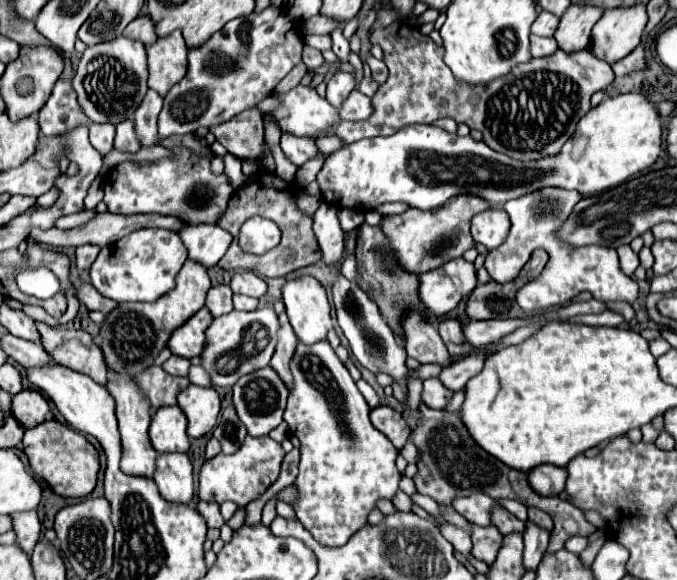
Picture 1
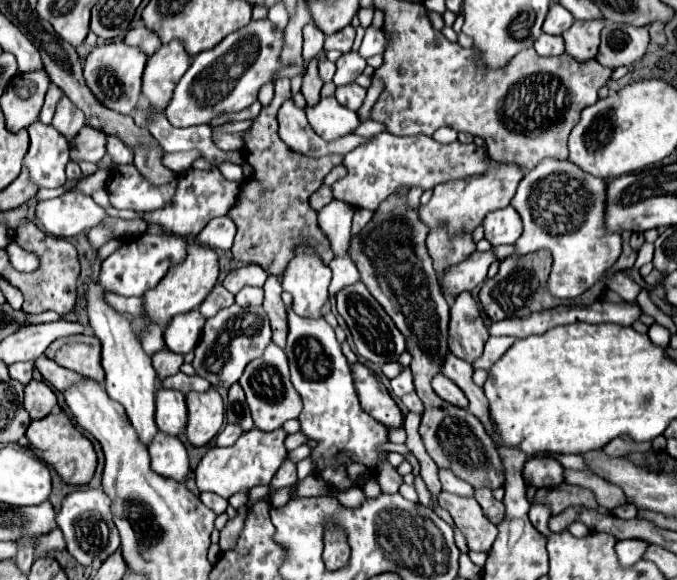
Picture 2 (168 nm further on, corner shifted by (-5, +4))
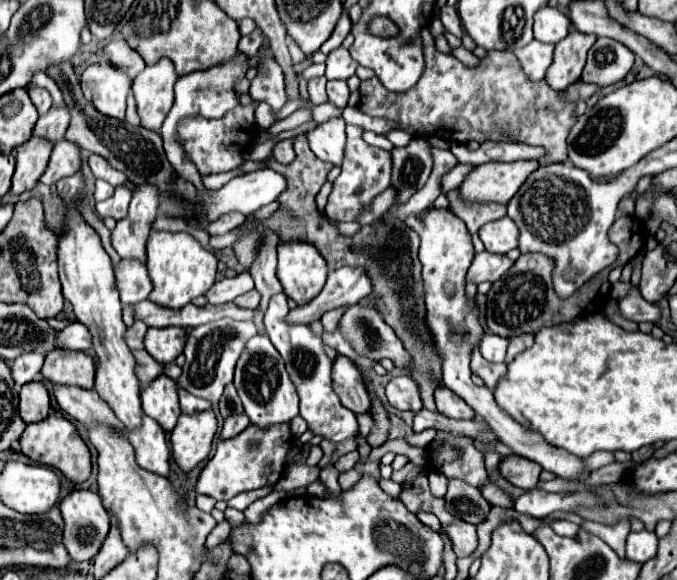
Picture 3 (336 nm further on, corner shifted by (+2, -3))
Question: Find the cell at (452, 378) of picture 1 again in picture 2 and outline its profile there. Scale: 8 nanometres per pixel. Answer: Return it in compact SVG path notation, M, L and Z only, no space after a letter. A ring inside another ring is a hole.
M490 336L488 342L486 342L486 348L484 348L484 354L482 358L478 358L478 362L474 362L474 368L484 368L484 370L490 370L494 366L494 362L498 362L504 352L514 344L516 338L510 338L510 336Z

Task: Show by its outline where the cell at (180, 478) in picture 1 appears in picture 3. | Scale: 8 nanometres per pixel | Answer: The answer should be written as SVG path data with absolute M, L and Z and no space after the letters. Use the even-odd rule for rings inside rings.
M143 417L143 425L135 431L131 431L129 441L135 449L135 457L139 467L167 477L169 475L169 447L167 447L167 439L165 439L165 431L159 429L159 425L155 425L155 421L151 417Z

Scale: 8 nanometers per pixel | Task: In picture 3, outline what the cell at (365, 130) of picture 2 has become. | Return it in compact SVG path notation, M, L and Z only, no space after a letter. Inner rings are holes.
M393 129L393 131L385 133L385 137L387 137L395 147L403 147L403 145L407 145L407 143L409 143L409 133L399 131L399 129Z

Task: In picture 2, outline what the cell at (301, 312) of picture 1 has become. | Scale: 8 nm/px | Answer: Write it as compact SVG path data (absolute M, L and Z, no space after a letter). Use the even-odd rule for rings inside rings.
M300 244L282 274L284 290L294 296L294 312L320 318L322 308L328 302L330 278L332 270L322 262L322 258L310 250L308 244Z

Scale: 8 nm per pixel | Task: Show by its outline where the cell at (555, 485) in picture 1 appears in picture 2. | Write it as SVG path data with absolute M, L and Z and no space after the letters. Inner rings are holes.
M534 456L528 458L524 464L524 480L526 484L536 488L550 488L562 484L562 472L564 468L560 466L560 462L548 456Z

